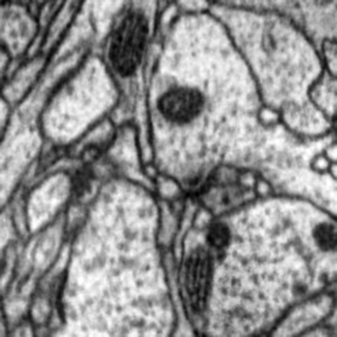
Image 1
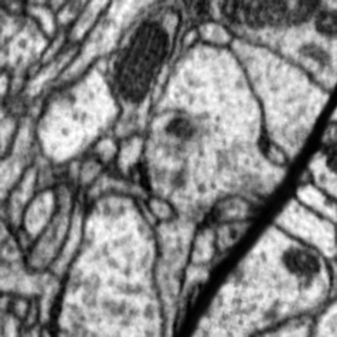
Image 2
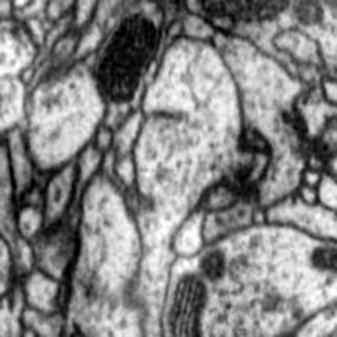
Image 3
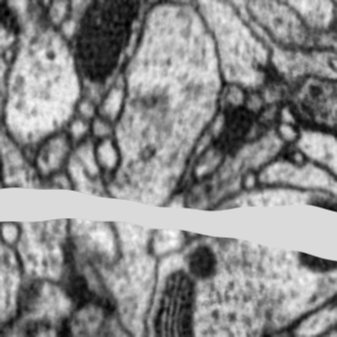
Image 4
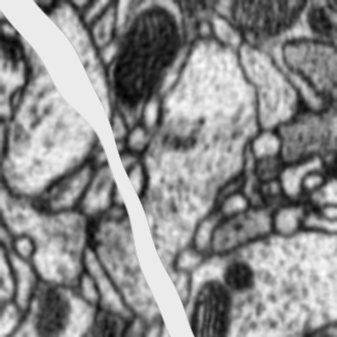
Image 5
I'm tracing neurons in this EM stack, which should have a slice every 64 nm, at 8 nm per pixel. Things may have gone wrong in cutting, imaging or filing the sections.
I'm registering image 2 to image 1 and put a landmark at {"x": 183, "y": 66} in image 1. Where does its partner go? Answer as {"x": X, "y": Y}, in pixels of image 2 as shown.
{"x": 193, "y": 94}

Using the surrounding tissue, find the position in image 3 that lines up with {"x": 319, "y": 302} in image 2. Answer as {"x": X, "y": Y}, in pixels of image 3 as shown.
{"x": 336, "y": 298}

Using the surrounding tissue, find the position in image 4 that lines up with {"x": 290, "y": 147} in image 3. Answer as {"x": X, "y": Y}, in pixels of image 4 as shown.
{"x": 275, "y": 106}

